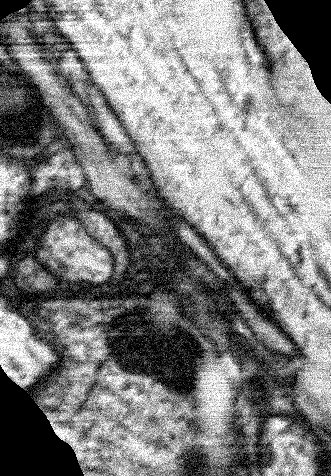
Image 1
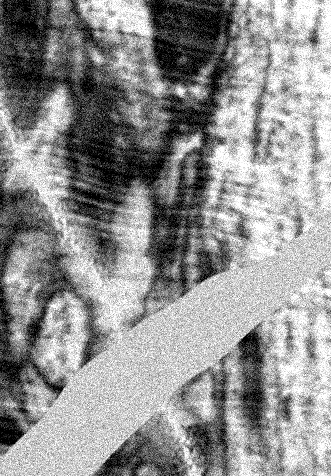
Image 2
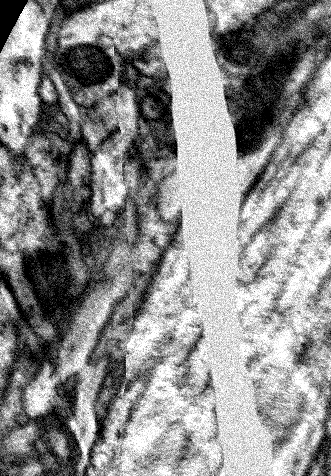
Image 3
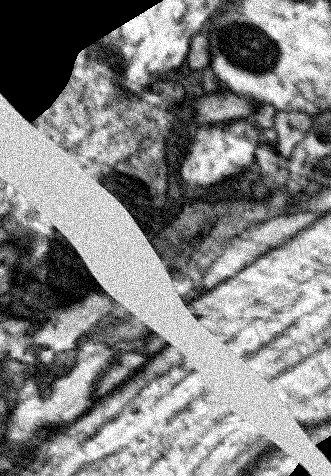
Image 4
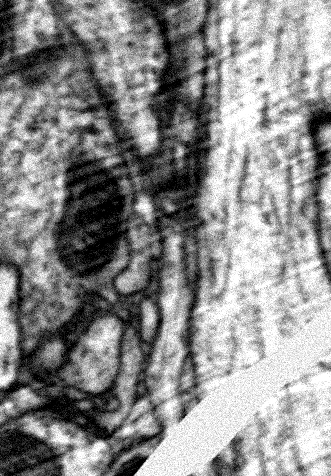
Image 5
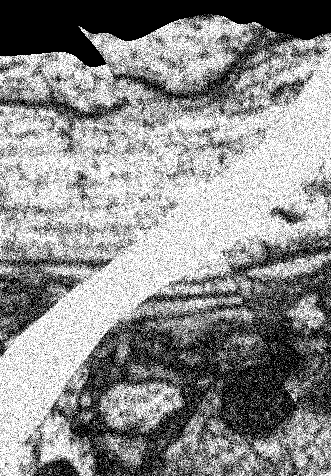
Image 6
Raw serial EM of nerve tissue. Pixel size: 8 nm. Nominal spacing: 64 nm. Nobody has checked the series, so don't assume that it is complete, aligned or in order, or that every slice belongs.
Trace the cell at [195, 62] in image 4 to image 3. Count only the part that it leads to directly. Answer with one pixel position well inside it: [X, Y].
[47, 92]

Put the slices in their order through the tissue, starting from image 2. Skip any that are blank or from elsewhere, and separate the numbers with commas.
2, 3, 4, 6, 1, 5

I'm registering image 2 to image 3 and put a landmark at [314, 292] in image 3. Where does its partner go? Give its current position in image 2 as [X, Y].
[324, 326]

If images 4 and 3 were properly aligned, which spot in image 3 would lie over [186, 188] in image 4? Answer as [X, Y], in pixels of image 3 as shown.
[103, 225]

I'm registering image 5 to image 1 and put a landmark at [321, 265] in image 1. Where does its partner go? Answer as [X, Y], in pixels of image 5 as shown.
[269, 183]

